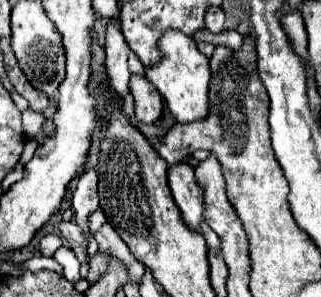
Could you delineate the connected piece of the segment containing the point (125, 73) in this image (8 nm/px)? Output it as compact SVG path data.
M109 22L105 32L105 68L111 82L111 88L121 96L121 104L133 104L133 96L129 92L129 76L145 74L143 64L135 58L133 50L127 46L119 22Z

